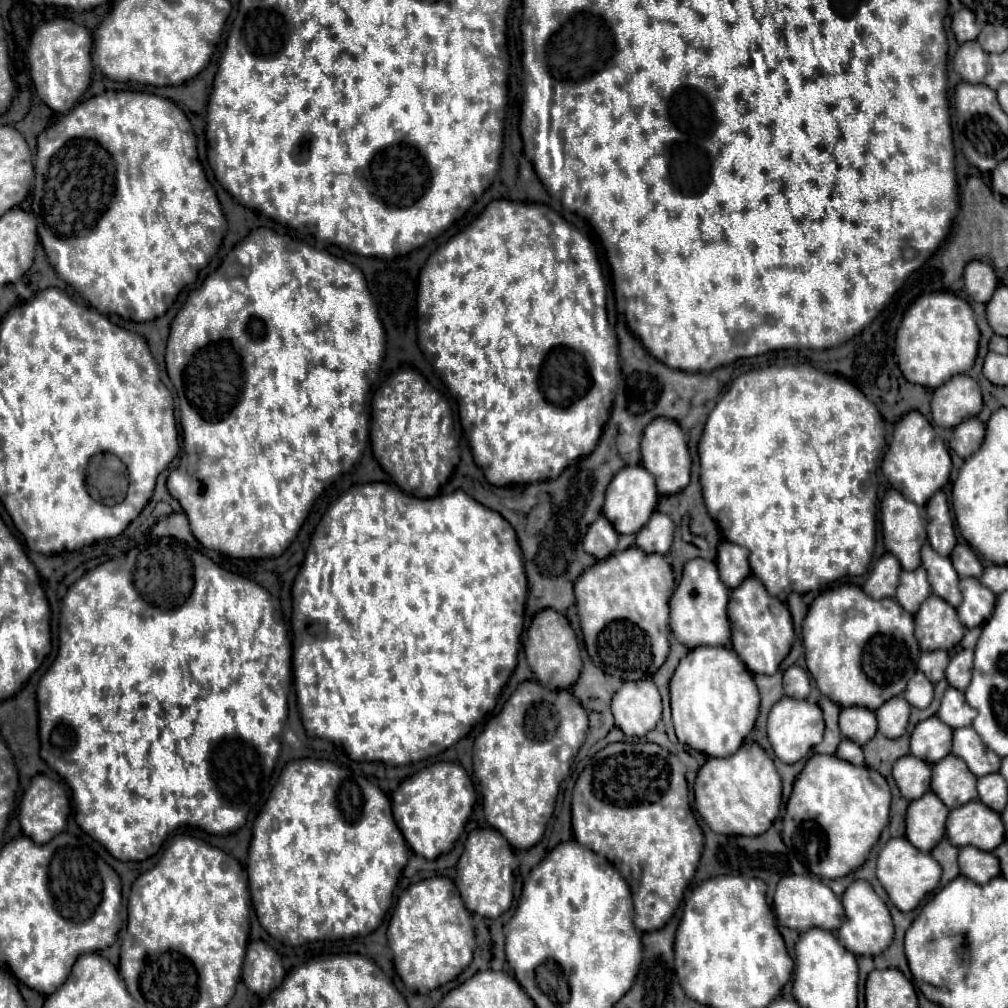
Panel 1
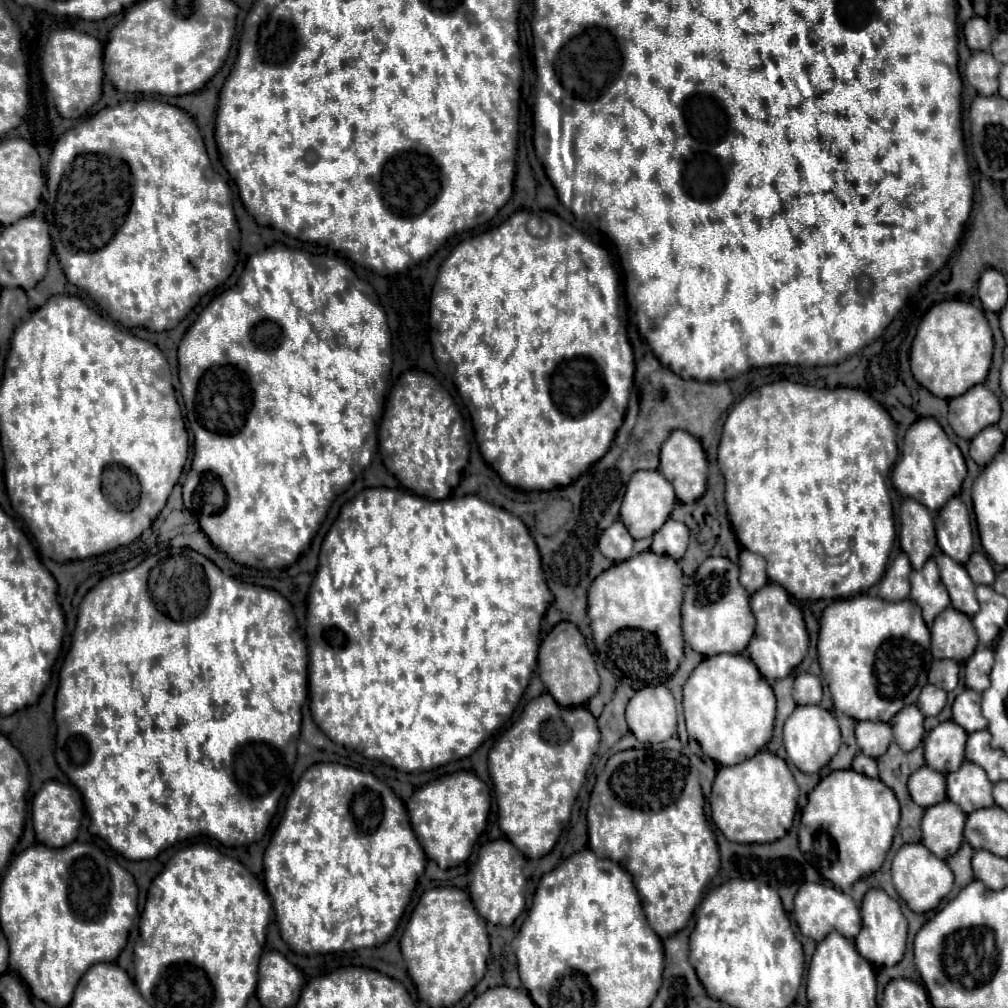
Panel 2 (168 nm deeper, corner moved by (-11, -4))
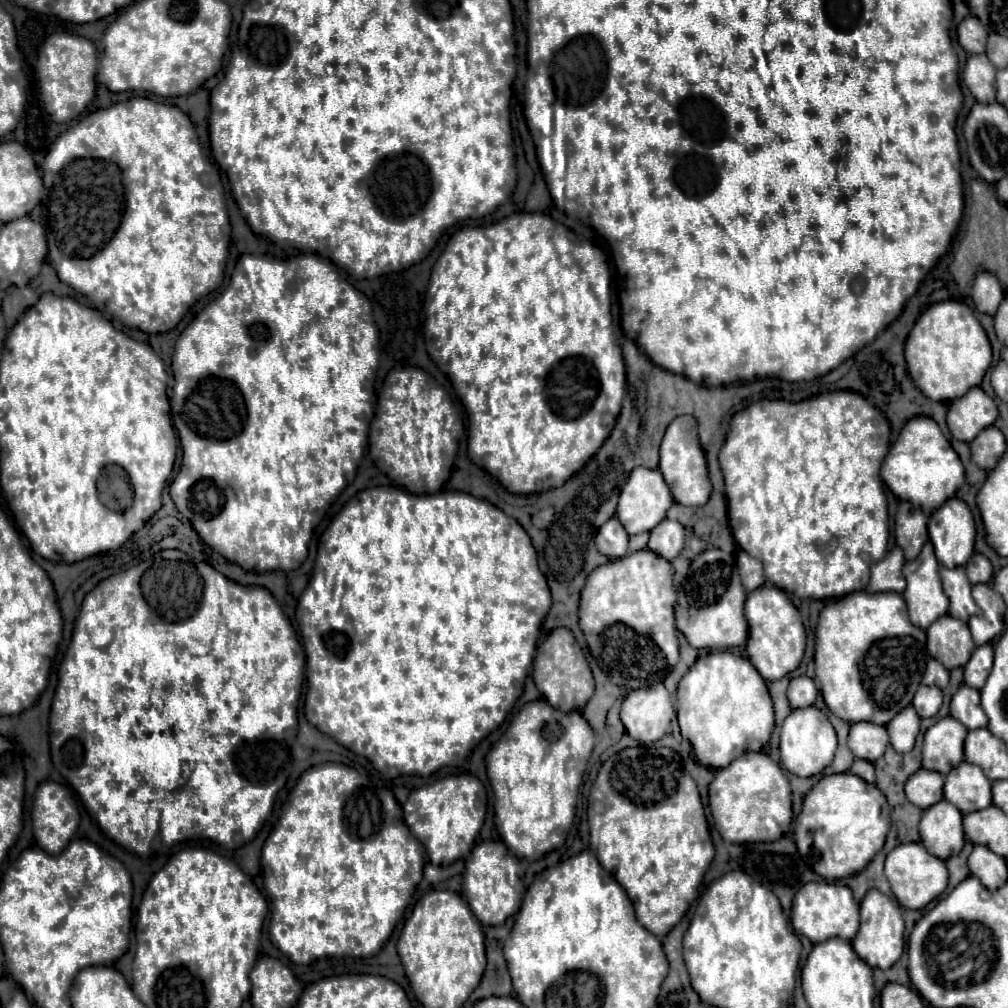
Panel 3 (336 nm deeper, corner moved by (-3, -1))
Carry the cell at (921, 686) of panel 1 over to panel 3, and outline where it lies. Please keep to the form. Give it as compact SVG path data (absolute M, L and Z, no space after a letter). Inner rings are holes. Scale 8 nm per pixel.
M922 684L918 688L914 700L912 700L912 706L916 708L920 718L932 718L942 706L942 692L940 692L940 688Z

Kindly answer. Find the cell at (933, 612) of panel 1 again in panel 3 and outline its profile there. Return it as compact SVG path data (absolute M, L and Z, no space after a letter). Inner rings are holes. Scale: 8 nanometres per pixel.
M940 616L940 620L926 630L926 634L928 654L940 660L948 670L964 666L976 648L968 624L952 616Z

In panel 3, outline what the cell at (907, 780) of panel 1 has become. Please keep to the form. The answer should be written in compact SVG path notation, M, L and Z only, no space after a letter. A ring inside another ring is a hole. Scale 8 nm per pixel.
M922 768L920 772L916 772L916 776L908 780L906 796L912 804L926 810L944 798L942 788L944 788L944 776L940 772L928 772Z

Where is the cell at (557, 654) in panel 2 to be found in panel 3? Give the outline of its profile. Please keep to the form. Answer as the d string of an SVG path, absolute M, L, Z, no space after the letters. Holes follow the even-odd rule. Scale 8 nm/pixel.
M568 628L552 630L548 634L548 638L538 646L538 652L534 658L532 678L534 678L536 688L542 692L542 696L554 708L560 708L562 712L582 710L594 694L594 678L592 678L590 666L586 662L582 648L578 646L574 634Z

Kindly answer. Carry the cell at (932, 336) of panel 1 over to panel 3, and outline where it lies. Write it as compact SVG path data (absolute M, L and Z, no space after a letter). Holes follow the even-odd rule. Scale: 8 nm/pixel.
M946 300L946 302L938 302L932 304L914 324L908 340L906 340L906 364L908 364L908 372L914 380L914 384L922 390L922 394L934 402L950 402L956 400L960 396L964 396L964 392L968 392L974 386L980 386L986 370L990 368L992 362L992 348L988 342L988 336L984 332L984 328L980 326L980 322L974 318L974 312L956 300Z

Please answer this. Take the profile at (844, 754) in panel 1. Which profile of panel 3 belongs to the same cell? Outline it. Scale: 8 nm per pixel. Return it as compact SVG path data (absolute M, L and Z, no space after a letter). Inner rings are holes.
M860 758L854 760L850 772L860 776L864 782L874 782L874 766L868 764L868 760L860 760Z

